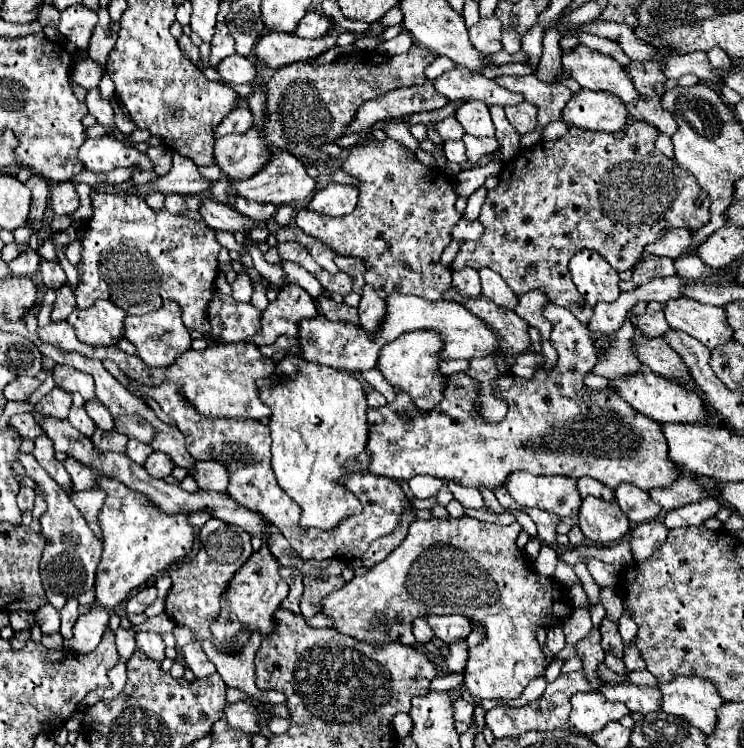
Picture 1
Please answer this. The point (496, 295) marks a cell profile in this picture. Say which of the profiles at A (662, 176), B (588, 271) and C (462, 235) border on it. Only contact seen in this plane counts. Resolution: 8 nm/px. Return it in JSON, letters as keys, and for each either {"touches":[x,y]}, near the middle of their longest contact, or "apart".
{"A":{"touches":[500,277]},"B":"apart","C":"apart"}

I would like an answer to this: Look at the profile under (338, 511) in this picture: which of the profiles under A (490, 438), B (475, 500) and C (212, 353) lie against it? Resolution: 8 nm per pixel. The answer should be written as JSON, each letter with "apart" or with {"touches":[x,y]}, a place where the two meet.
{"A":{"touches":[368,440]},"B":"apart","C":{"touches":[263,401]}}

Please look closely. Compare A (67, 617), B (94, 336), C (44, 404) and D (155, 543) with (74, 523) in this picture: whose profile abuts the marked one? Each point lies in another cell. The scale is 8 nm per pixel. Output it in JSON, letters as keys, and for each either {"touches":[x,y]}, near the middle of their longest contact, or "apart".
{"A":{"touches":[66,602]},"B":"apart","C":"apart","D":{"touches":[98,564]}}

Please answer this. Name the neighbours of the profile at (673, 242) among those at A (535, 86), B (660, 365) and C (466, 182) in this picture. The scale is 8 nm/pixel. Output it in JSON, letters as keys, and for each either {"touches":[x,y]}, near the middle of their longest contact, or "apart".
{"A":"apart","B":"apart","C":"apart"}

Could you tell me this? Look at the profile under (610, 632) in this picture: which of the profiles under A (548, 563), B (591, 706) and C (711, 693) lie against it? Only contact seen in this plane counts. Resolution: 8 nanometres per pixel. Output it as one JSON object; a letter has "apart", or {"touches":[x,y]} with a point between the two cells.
{"A":"apart","B":"apart","C":"apart"}

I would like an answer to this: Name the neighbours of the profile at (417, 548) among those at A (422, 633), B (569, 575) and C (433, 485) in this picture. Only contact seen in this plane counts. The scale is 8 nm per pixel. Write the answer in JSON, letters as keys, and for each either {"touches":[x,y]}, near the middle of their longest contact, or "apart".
{"A":{"touches":[411,627]},"B":{"touches":[559,583]},"C":"apart"}

